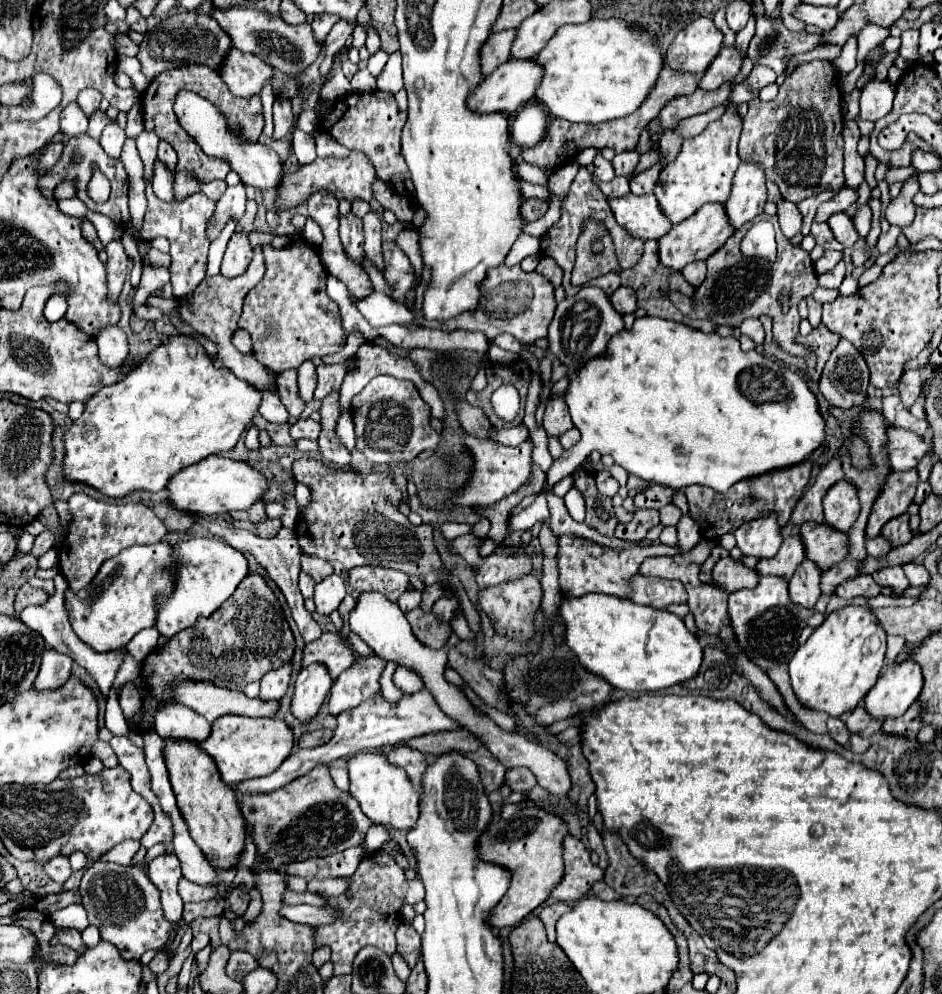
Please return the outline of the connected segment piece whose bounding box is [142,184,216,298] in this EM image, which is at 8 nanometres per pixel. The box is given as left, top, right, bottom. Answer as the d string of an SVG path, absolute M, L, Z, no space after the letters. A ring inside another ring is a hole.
M148 184L146 188L146 196L150 198L148 206L148 214L144 218L144 230L142 236L146 240L152 240L154 236L166 236L170 240L170 256L171 256L171 285L174 288L174 296L182 298L188 296L190 292L194 292L194 288L204 280L206 276L206 260L208 260L208 236L206 236L206 224L208 220L214 216L216 212L216 202L210 200L204 194L192 194L186 200L178 202L164 202L158 200L152 192L152 186ZM154 202L154 204L152 204Z

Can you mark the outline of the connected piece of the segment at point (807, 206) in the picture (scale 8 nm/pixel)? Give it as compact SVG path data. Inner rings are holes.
M828 190L828 192L818 192L816 196L812 196L812 198L806 198L806 200L802 200L800 204L798 204L798 210L800 210L800 214L802 214L802 222L804 222L804 226L802 226L802 236L808 236L810 234L810 226L812 226L812 220L814 220L814 216L816 216L816 208L822 204L822 202L826 202L826 200L830 200L834 194Z

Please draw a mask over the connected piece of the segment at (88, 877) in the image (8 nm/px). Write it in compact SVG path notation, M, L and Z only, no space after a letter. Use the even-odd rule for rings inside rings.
M94 862L84 872L80 894L90 924L100 930L104 942L110 942L118 948L124 960L138 960L146 950L160 950L168 942L172 924L164 918L160 906L160 892L150 882L142 864L132 868L118 866L112 862Z

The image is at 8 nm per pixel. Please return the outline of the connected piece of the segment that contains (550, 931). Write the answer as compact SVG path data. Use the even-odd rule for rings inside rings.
M554 902L554 904L550 904L550 906L544 906L542 910L540 910L540 920L544 922L544 926L546 926L546 934L548 934L548 940L550 942L554 942L556 940L556 930L554 930L554 926L556 926L556 920L564 914L564 912L568 912L572 906L570 904L566 904L566 902Z

